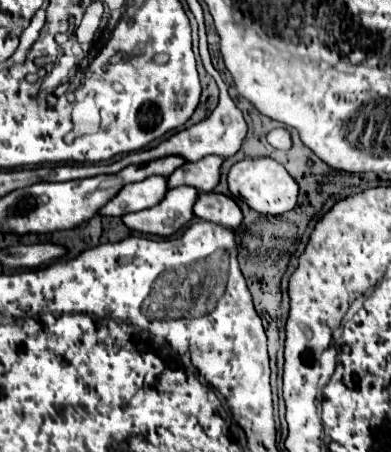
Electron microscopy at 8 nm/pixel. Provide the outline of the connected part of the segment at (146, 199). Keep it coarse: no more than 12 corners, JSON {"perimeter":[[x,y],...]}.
{"perimeter":[[164,176],[126,184],[100,216],[124,216],[156,206]]}

